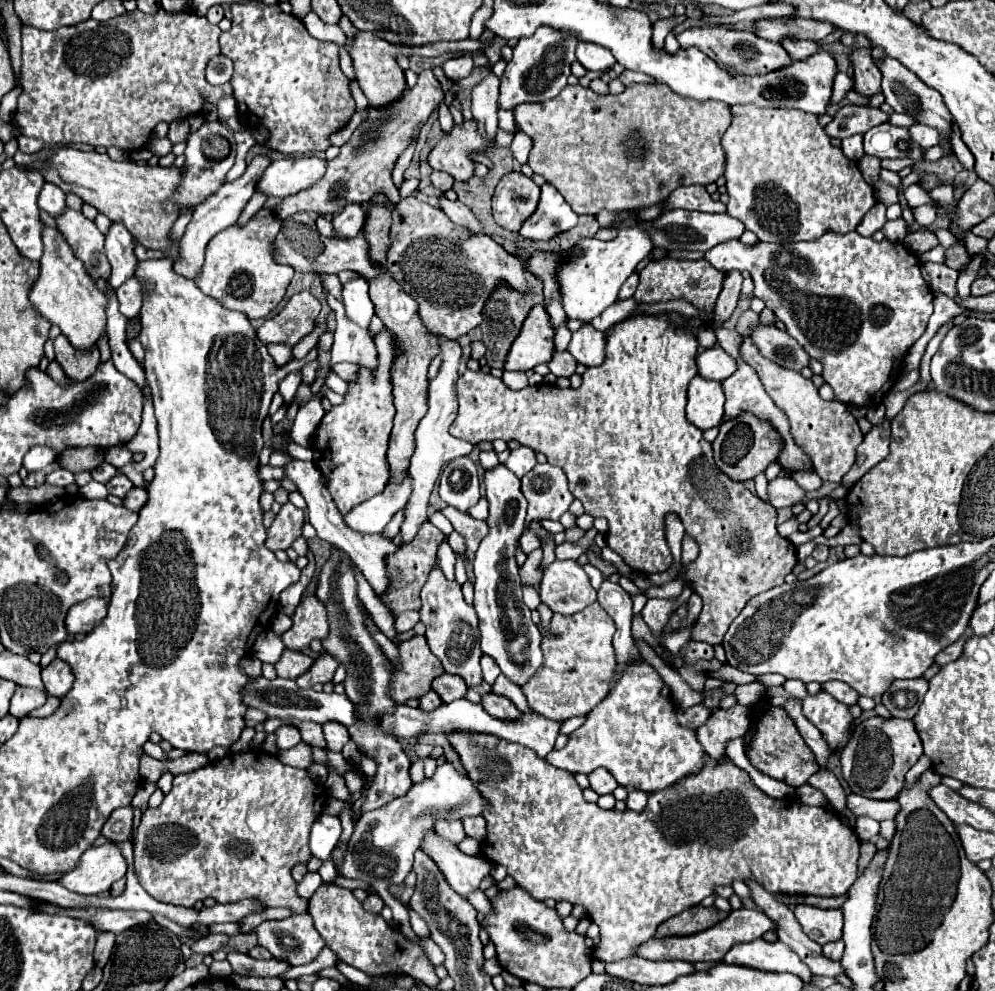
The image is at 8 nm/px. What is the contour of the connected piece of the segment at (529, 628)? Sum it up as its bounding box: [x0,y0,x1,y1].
[474,464,542,686]

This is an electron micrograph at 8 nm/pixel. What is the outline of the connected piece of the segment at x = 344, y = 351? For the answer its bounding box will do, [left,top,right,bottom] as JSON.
[326,292,376,368]

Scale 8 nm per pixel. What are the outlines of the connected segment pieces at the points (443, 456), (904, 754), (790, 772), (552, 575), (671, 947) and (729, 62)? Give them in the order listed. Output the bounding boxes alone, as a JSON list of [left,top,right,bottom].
[[400,338,474,542],[840,716,922,800],[746,694,820,788],[540,560,596,614],[638,908,778,962],[678,28,790,74]]

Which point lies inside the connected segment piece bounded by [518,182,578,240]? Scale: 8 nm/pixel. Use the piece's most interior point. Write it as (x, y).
(553, 215)

